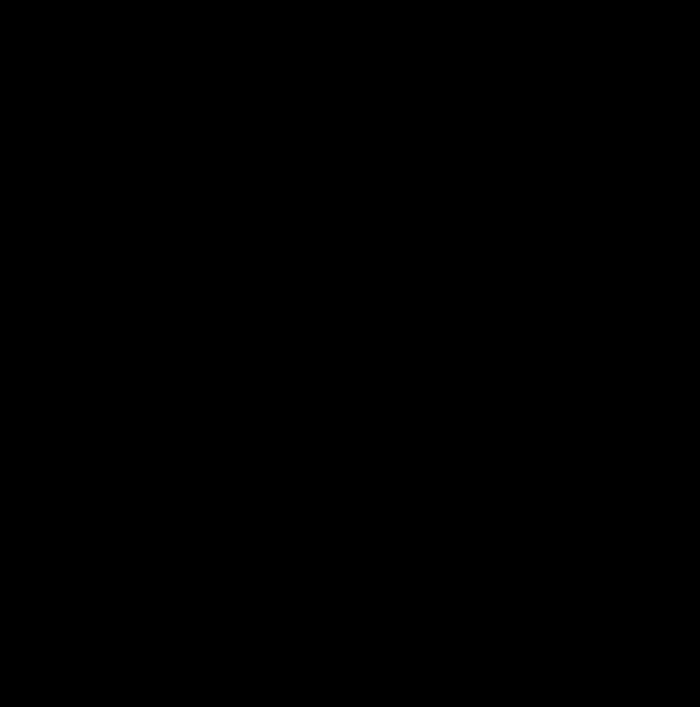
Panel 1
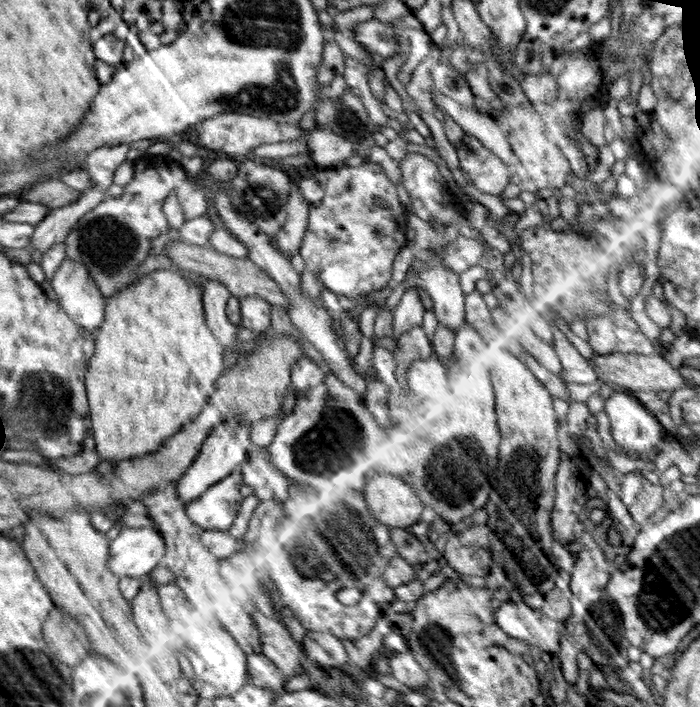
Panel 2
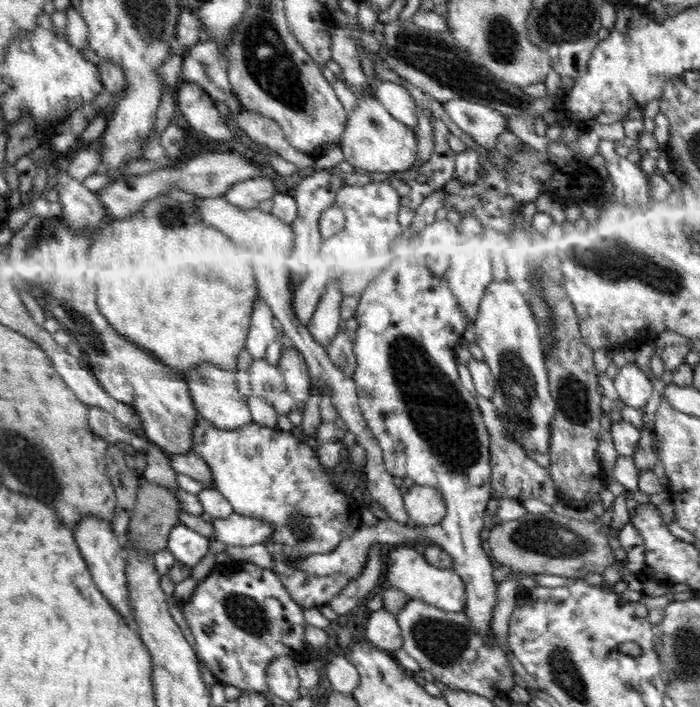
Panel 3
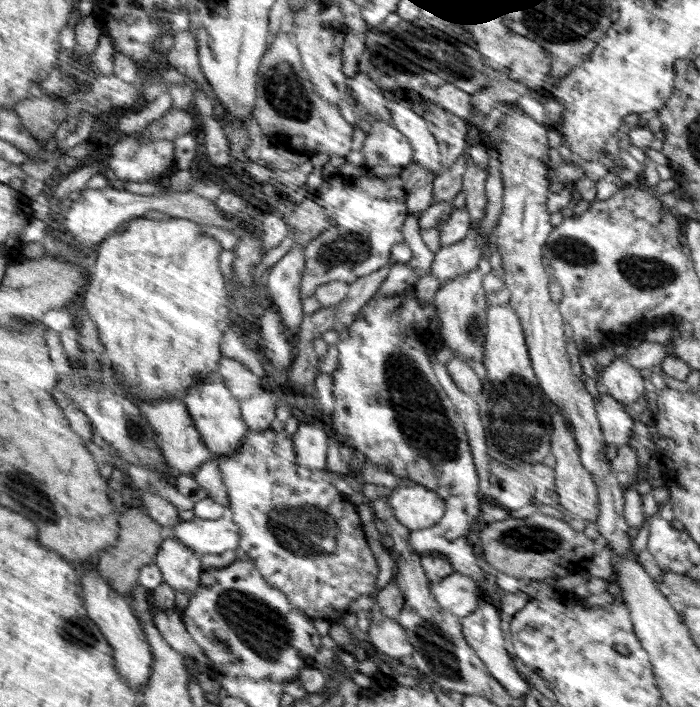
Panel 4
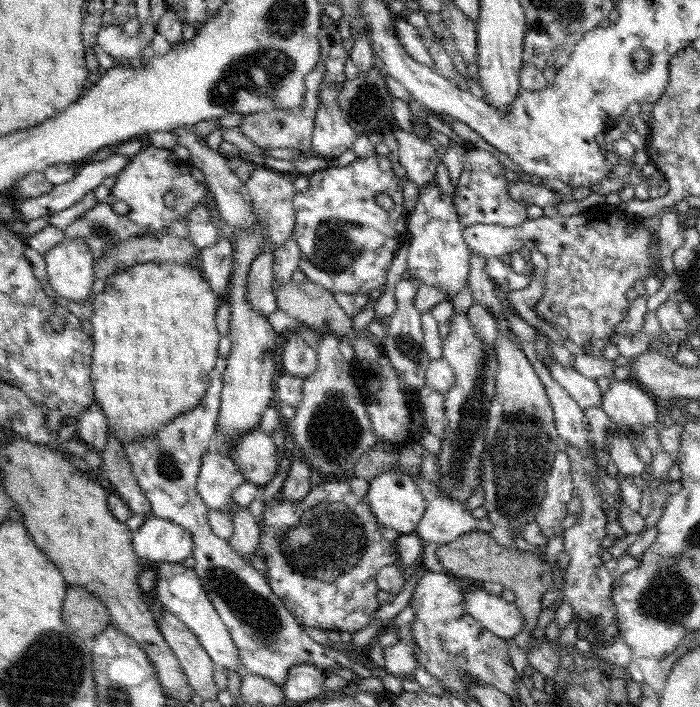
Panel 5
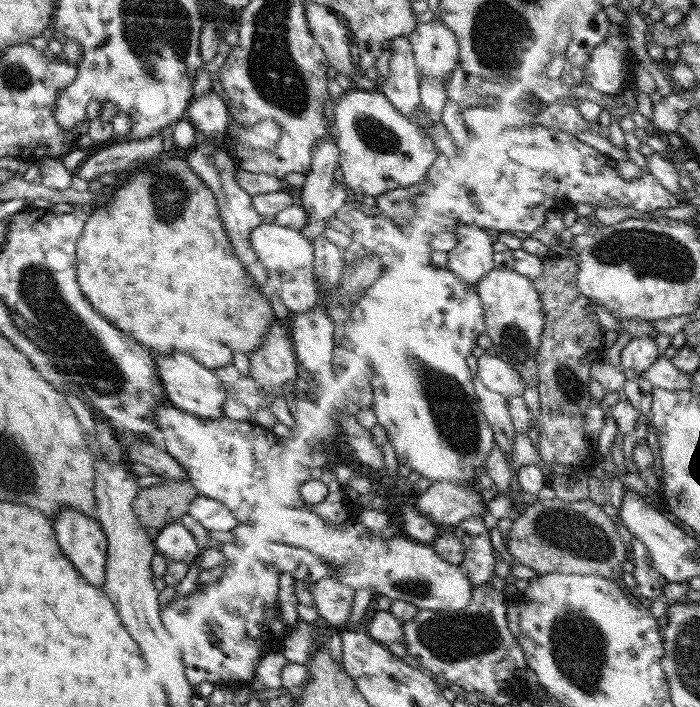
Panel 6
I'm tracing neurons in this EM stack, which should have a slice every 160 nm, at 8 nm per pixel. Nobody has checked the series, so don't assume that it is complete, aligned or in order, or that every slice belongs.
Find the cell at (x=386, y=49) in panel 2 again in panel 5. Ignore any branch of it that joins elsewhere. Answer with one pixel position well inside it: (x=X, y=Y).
(x=412, y=40)

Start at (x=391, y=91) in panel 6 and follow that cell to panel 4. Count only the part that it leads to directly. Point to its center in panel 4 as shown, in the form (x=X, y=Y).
(x=426, y=154)

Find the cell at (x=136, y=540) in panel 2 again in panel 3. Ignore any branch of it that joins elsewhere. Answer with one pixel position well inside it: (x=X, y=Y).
(x=237, y=530)

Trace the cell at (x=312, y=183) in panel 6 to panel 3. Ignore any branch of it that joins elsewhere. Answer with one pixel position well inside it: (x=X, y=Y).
(x=316, y=194)

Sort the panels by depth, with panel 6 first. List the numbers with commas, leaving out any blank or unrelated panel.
6, 3, 4, 5, 2

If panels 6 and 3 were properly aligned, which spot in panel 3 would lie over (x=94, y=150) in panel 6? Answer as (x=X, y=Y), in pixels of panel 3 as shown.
(x=89, y=134)

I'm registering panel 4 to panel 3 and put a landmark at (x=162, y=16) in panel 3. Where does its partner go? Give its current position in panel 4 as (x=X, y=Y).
(x=175, y=34)

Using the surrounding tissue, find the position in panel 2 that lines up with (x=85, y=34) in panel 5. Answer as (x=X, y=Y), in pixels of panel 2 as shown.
(x=88, y=44)

